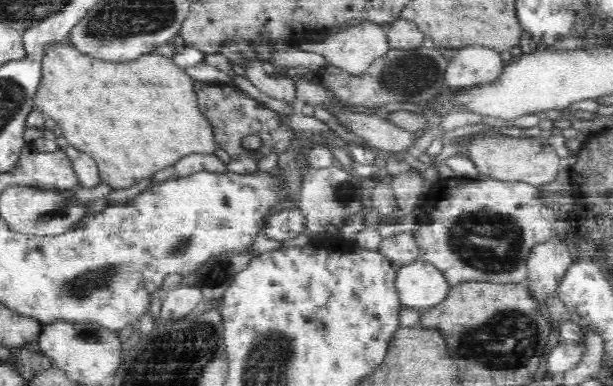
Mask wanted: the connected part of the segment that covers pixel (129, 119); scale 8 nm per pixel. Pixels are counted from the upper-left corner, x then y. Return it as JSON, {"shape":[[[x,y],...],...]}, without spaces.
{"shape":[[[67,40],[53,43],[44,56],[42,82],[33,97],[36,108],[59,124],[69,145],[96,160],[101,182],[113,190],[129,188],[151,174],[173,167],[187,155],[215,154],[218,142],[214,127],[198,107],[193,79],[172,59],[153,52],[123,63],[99,62],[80,54]]]}

